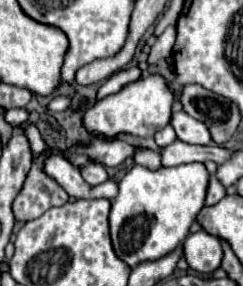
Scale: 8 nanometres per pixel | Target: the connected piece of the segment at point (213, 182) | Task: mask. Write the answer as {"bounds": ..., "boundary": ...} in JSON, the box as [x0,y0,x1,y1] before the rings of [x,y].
{"bounds":[206,175,226,205],"boundary":[[[210,175],[208,193],[206,193],[206,205],[214,205],[214,203],[218,203],[224,195],[226,195],[224,185],[218,181],[218,177],[216,177],[216,175]]]}

